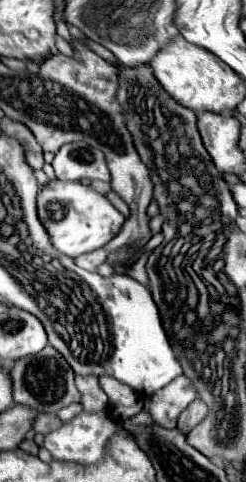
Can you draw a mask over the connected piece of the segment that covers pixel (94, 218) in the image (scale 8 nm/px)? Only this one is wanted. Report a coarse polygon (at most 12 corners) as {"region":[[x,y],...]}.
{"region":[[53,179],[37,215],[71,259],[101,249],[125,217],[83,183]]}

